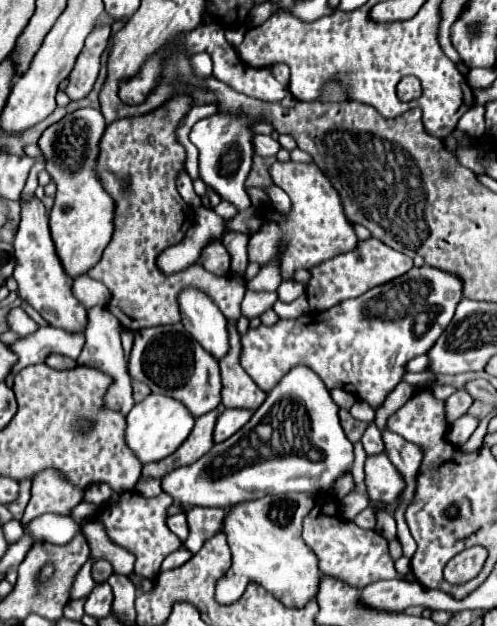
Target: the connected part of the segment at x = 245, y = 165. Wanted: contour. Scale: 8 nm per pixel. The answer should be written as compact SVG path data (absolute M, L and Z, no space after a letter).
M213 114L209 118L199 120L191 128L191 142L199 148L199 176L201 180L215 190L223 200L237 206L239 212L247 210L251 206L251 200L245 192L245 178L251 170L251 158L253 158L253 146L249 130L249 124L255 122L255 118L247 118L243 114Z

